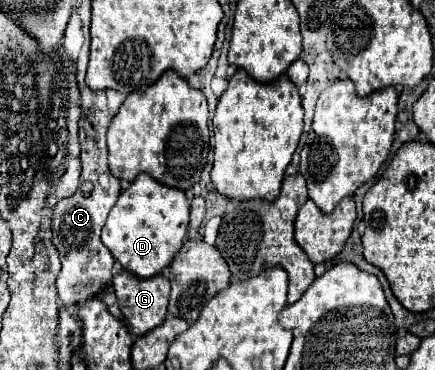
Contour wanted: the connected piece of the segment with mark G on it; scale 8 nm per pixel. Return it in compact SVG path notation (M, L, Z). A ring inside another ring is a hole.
M120 271L112 279L112 287L114 287L114 293L118 297L120 311L122 311L124 319L130 325L134 335L140 337L140 335L152 331L154 327L158 327L164 321L166 307L168 307L168 297L170 297L170 281L164 275L154 275L150 279L140 279L130 271Z

